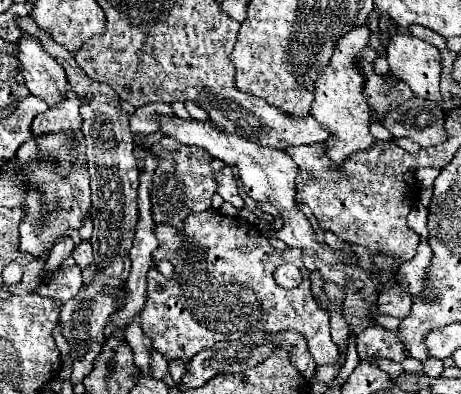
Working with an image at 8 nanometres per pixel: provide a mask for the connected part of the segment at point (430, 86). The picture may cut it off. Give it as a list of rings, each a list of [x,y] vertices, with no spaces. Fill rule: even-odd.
[[[394,34],[386,46],[386,52],[388,52],[388,64],[390,64],[390,72],[394,76],[398,76],[402,82],[406,82],[412,92],[420,98],[426,98],[426,100],[432,100],[432,102],[442,102],[442,94],[440,94],[440,52],[416,38],[416,36],[410,36],[410,34]]]

